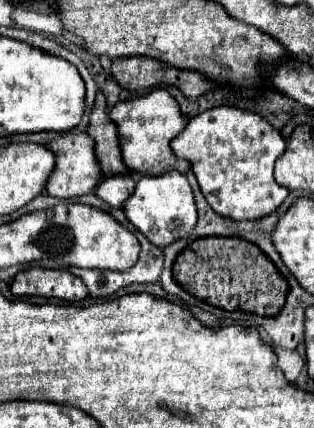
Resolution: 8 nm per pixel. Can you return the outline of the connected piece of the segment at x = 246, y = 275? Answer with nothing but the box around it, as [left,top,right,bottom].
[172,238,288,316]

